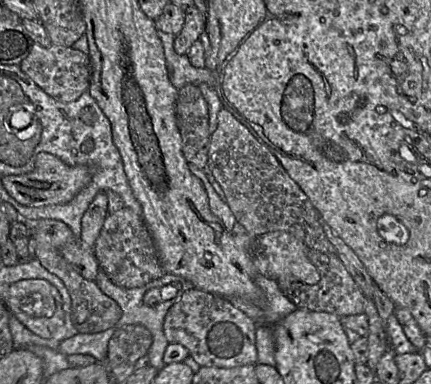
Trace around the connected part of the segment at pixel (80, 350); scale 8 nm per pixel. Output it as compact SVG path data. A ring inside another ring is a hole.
M111 327L98 333L78 333L58 343L56 350L65 355L90 355L97 362L103 362L106 359L108 342L115 331L116 328Z

